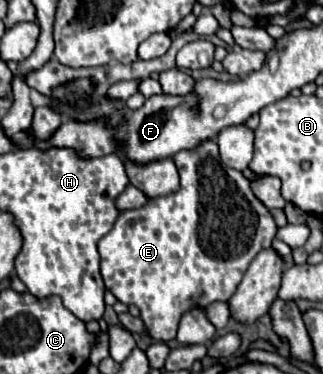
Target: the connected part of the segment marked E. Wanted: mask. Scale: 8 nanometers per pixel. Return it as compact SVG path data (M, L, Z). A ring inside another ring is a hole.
M211 139L211 143L203 143L203 147L199 147L199 151L179 151L179 155L175 155L175 165L179 169L181 175L181 189L175 195L167 195L167 197L155 197L149 199L143 207L139 209L129 209L119 213L113 229L99 241L99 255L101 255L101 277L105 281L105 287L125 305L137 305L137 309L141 311L141 319L143 321L157 321L157 335L163 335L163 343L171 341L177 337L177 325L183 313L195 309L195 307L207 307L213 301L229 301L229 297L235 293L235 287L239 285L243 273L247 271L249 263L257 257L259 251L269 249L271 241L277 233L277 225L269 213L269 209L255 197L249 179L243 177L241 171L235 169L227 169L223 167L223 161L219 159L219 151L217 151L217 143Z

